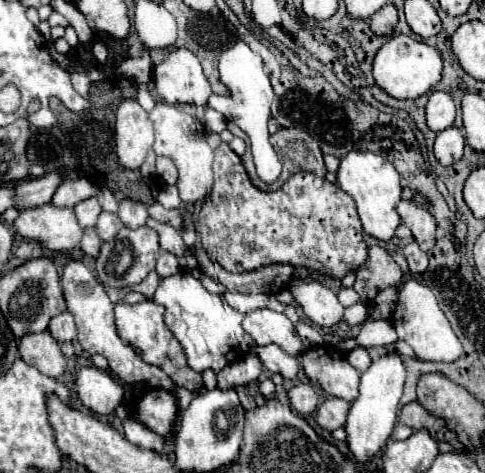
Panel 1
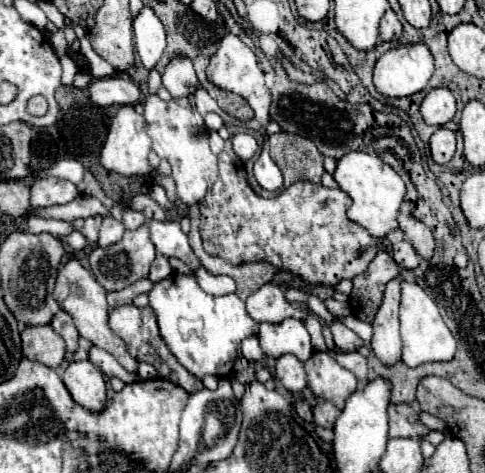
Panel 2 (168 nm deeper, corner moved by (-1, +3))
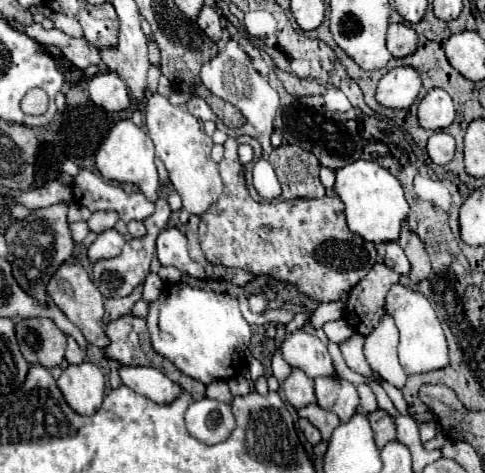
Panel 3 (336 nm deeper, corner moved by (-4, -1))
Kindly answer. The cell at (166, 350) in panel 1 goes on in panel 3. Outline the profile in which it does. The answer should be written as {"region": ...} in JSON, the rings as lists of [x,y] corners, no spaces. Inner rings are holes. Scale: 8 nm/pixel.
{"region":[[[127,314],[127,316],[121,316],[113,322],[107,324],[107,336],[111,338],[111,344],[105,348],[105,354],[109,358],[115,358],[119,360],[123,366],[151,366],[151,368],[157,368],[159,372],[163,372],[169,380],[177,382],[183,390],[187,390],[195,400],[201,400],[205,396],[205,386],[189,376],[185,376],[181,370],[175,368],[175,364],[167,358],[163,358],[161,354],[157,354],[151,346],[151,340],[149,340],[149,332],[147,332],[147,324],[143,318],[137,318],[133,314]]]}

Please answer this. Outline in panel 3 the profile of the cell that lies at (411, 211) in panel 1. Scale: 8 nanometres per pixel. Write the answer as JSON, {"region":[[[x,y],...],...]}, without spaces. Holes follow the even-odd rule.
{"region":[[[403,226],[397,244],[405,250],[405,254],[407,254],[409,262],[411,262],[411,274],[409,274],[409,278],[411,278],[411,286],[415,286],[417,282],[425,280],[431,274],[431,260],[429,260],[429,254],[425,250],[425,244],[407,226]]]}

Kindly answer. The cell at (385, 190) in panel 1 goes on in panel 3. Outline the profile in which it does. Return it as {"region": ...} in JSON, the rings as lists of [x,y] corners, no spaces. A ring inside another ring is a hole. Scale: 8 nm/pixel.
{"region":[[[355,160],[337,170],[335,192],[345,204],[347,226],[351,228],[351,232],[363,236],[367,242],[373,242],[373,244],[391,242],[399,238],[401,222],[409,214],[409,204],[405,200],[401,182],[389,170],[385,170],[375,162]]]}

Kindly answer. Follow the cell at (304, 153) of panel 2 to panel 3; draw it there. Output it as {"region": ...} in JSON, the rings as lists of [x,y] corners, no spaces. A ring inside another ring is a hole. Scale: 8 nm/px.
{"region":[[[281,144],[271,152],[269,162],[283,186],[279,200],[325,196],[325,188],[319,182],[321,164],[313,152],[303,150],[297,144]]]}

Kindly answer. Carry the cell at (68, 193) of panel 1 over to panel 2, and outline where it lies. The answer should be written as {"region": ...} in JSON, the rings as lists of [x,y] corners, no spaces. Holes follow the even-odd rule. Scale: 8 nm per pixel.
{"region":[[[44,176],[30,186],[30,204],[32,206],[68,204],[74,198],[78,198],[76,186],[68,180],[60,180],[54,176]]]}

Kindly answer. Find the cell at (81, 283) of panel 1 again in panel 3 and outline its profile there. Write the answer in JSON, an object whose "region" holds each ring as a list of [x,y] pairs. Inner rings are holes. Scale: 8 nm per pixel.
{"region":[[[63,264],[55,272],[55,276],[49,280],[47,292],[49,292],[51,300],[63,310],[63,314],[85,334],[89,344],[99,346],[99,348],[107,348],[109,338],[107,338],[105,328],[103,328],[103,312],[105,312],[103,310],[103,296],[99,292],[99,288],[91,282],[91,278],[89,278],[89,274],[85,272],[83,266]]]}

